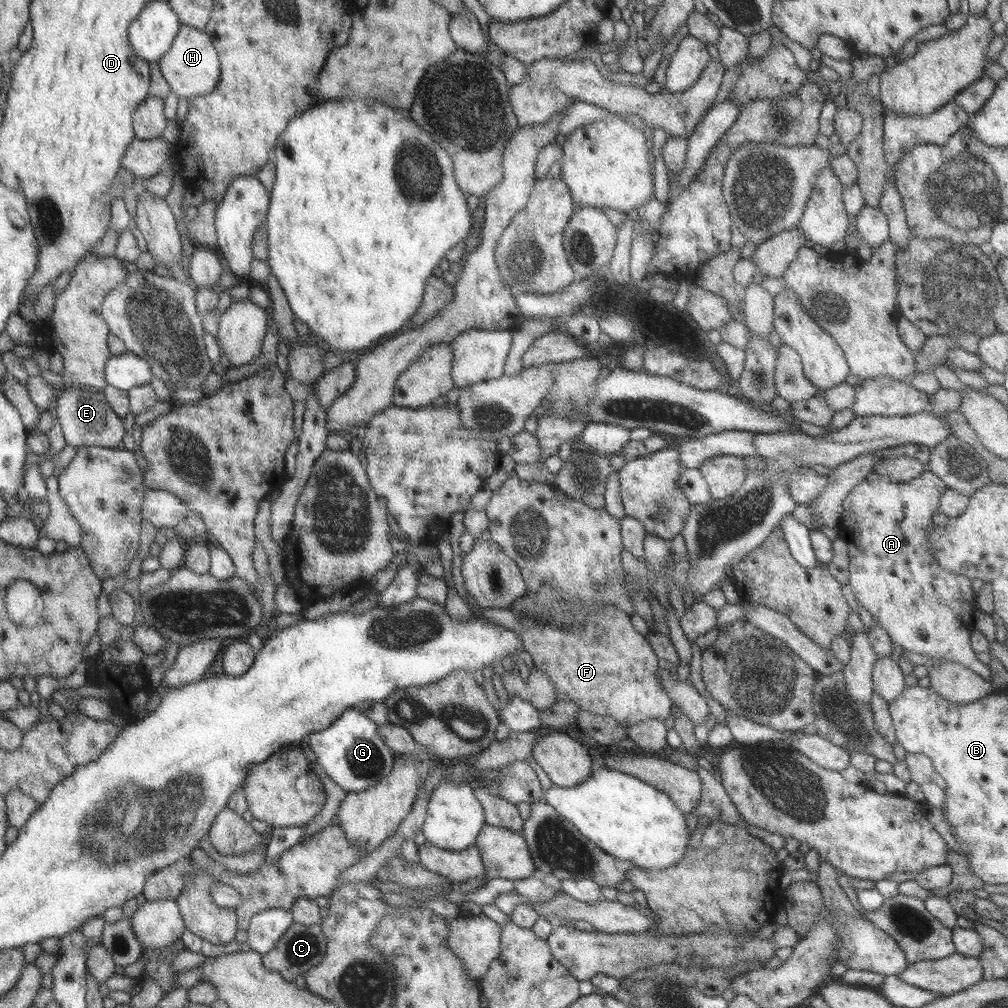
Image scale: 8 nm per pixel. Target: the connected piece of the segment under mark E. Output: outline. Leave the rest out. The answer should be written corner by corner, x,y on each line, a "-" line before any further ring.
74,386
63,392
57,400
57,417
68,445
75,447
101,446
116,449
126,434
124,420
110,407
102,390
88,386

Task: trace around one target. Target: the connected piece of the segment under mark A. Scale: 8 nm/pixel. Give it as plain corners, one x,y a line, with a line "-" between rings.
924,471
918,478
914,478
907,483
894,482
890,477
878,475
878,473
870,473
864,480
862,480
862,482
859,482
854,488
850,489
850,492
847,493
846,500
843,502
843,514
842,520
840,520
840,532
838,534
839,538
846,540
849,544
848,577
850,577
850,581
848,585
852,588
860,606
864,606
864,608
870,612
874,621
879,622
884,630
886,630
886,633
890,636
896,649
932,657
933,661
931,666
935,666
935,664
943,664
944,662
956,662
957,664
962,664
965,668
972,670
972,673
978,674
983,679
992,682
990,668
984,664
984,662
978,660
977,653
972,649
970,644
970,636
975,624
974,615
977,609
975,593
974,590
972,590
972,582
968,577
956,573
948,573
948,571
938,563
938,559
934,557
936,549
932,547
930,537
928,537
930,536
930,532
932,532
932,528
934,528
934,520
932,519
932,516
938,512
940,498
947,489
947,483
932,471

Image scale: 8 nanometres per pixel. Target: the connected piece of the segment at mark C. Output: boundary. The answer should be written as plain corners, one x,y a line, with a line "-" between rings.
293,922
284,936
276,943
276,946
263,955
263,965
269,971
278,971
288,981
294,981
296,976
304,975
308,970
320,965
326,954
327,935
324,934
320,922
310,926

